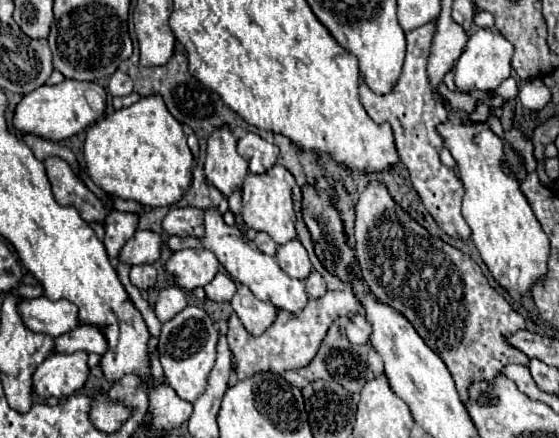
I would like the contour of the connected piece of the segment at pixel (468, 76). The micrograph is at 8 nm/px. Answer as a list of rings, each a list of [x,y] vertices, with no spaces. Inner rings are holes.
[[[477,29],[455,65],[455,85],[461,91],[493,91],[511,75],[511,59],[515,55],[513,45],[495,29]]]

